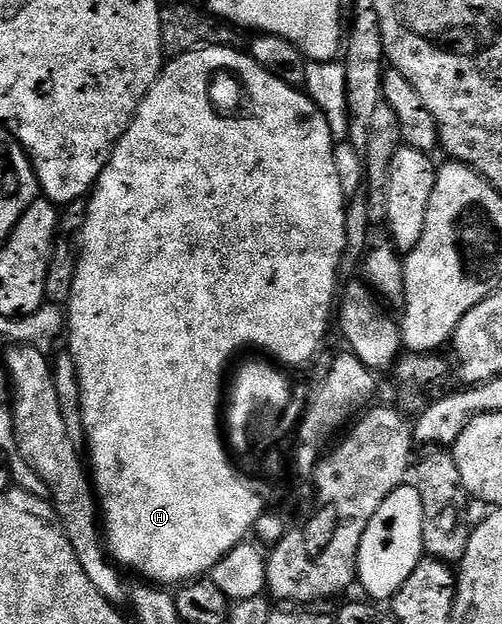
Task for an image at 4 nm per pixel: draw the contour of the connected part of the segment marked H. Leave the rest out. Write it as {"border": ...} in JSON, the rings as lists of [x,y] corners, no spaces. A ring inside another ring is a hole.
{"border":[[[209,44],[204,48],[189,50],[185,54],[177,57],[170,57],[161,67],[161,75],[151,84],[147,96],[139,104],[139,108],[134,112],[133,118],[129,121],[128,128],[123,132],[123,136],[115,144],[115,148],[109,157],[109,163],[105,165],[104,172],[97,177],[97,184],[88,195],[87,201],[89,211],[85,217],[85,223],[79,235],[81,250],[77,254],[77,271],[75,272],[75,284],[71,288],[71,296],[67,303],[67,338],[69,336],[69,346],[67,352],[73,357],[73,363],[79,376],[79,388],[81,389],[81,411],[83,412],[83,424],[85,425],[85,441],[87,443],[87,458],[93,461],[93,470],[91,466],[91,482],[95,487],[95,497],[99,503],[99,514],[103,519],[103,542],[111,555],[112,561],[118,567],[126,571],[134,570],[134,575],[148,580],[154,584],[169,584],[165,582],[177,582],[176,584],[188,584],[202,576],[208,575],[217,562],[223,560],[229,552],[236,546],[244,543],[250,537],[254,529],[256,520],[260,517],[257,511],[257,493],[253,482],[243,480],[237,482],[233,478],[233,470],[225,466],[225,457],[221,454],[221,446],[217,446],[217,433],[213,430],[213,406],[222,402],[222,398],[217,391],[217,374],[221,374],[221,362],[229,358],[229,350],[233,346],[242,346],[247,340],[255,340],[256,346],[265,346],[265,350],[273,350],[273,354],[278,354],[280,358],[285,358],[285,362],[299,362],[300,358],[314,357],[315,352],[321,346],[321,341],[325,338],[325,329],[329,326],[329,309],[334,309],[335,298],[333,302],[333,293],[337,290],[339,283],[339,271],[341,268],[341,257],[345,251],[345,207],[347,205],[347,196],[343,188],[339,188],[339,176],[335,176],[335,152],[334,140],[331,136],[331,128],[327,128],[327,120],[323,112],[309,99],[309,95],[302,92],[298,87],[289,86],[284,80],[265,70],[255,59],[249,57],[248,53],[232,50],[229,46],[219,46],[220,44]]]}

